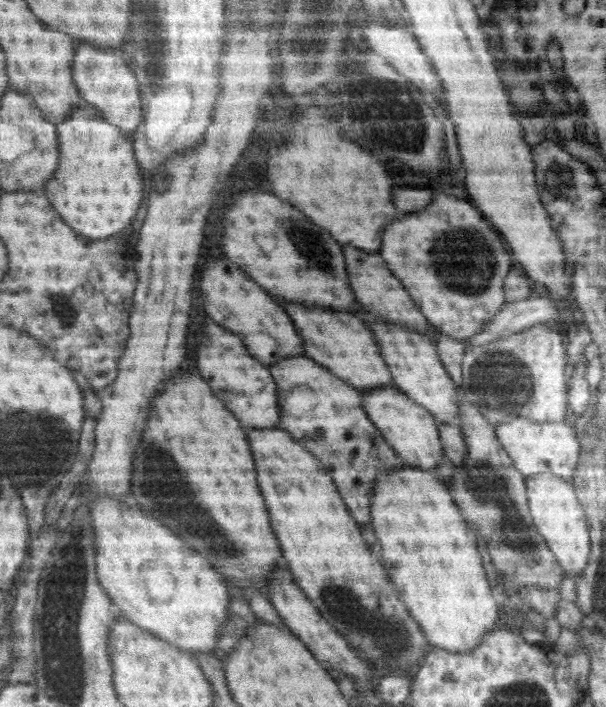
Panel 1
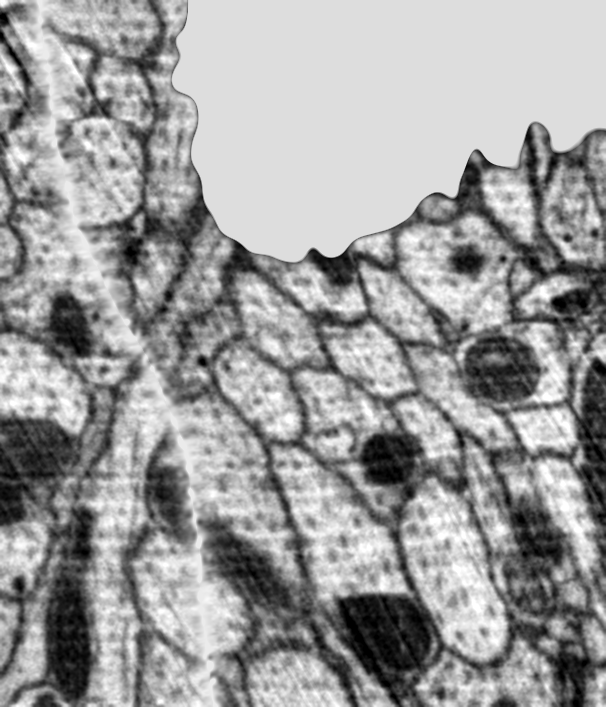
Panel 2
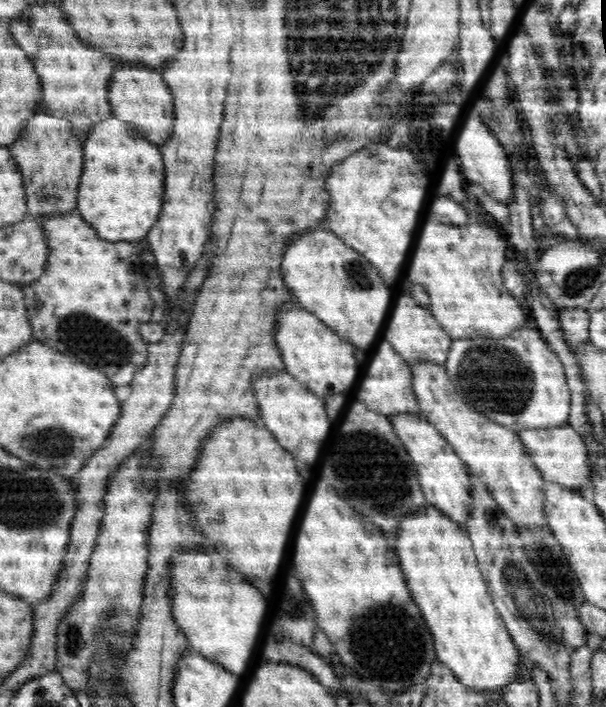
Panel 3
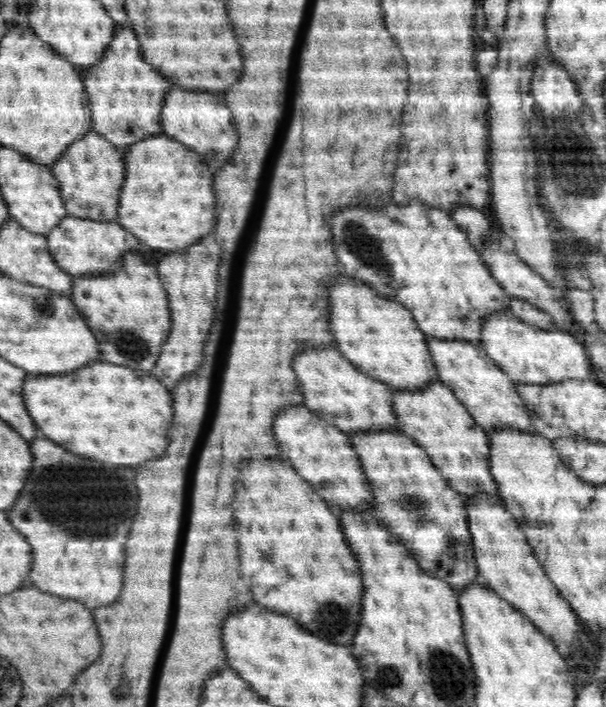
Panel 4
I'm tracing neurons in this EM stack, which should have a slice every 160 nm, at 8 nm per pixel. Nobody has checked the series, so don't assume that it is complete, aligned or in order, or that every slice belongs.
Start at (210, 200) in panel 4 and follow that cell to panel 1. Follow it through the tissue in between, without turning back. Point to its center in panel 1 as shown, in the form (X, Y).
(98, 186)

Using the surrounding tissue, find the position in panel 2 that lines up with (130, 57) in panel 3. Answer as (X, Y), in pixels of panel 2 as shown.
(127, 57)

